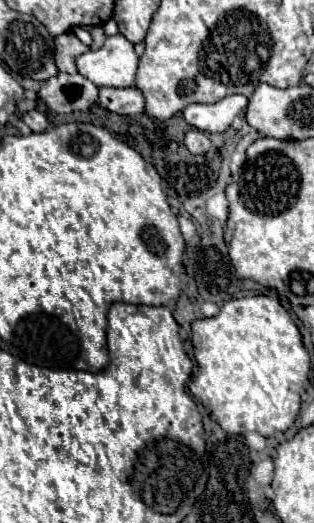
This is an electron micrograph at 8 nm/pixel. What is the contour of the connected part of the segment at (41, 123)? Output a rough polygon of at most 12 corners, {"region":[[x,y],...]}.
{"region":[[38,110],[24,114],[22,120],[32,132],[48,128],[46,116]]}

